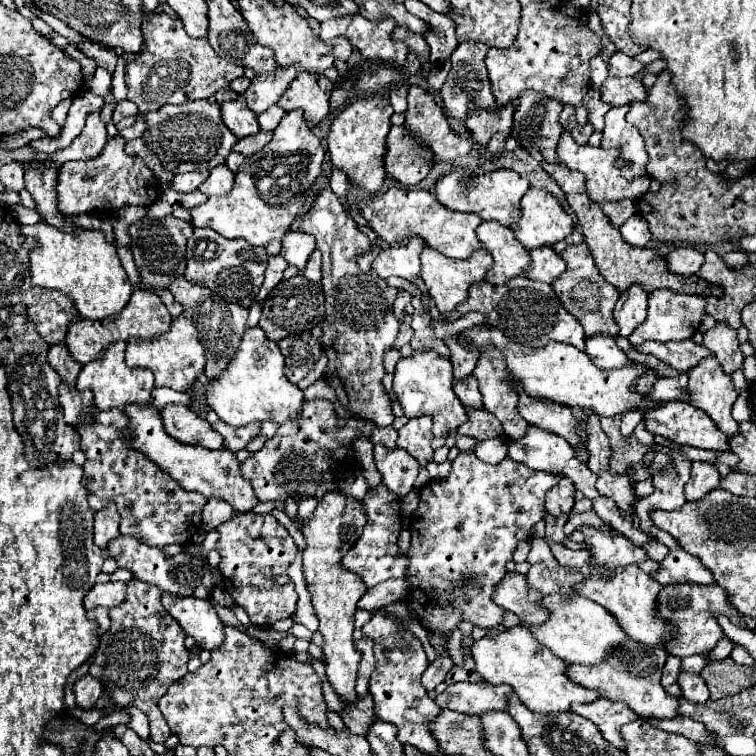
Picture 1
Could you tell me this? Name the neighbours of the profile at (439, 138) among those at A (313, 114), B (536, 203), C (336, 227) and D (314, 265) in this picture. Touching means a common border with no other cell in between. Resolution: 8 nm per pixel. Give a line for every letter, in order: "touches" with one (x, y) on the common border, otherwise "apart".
A: apart
B: apart
C: apart
D: apart

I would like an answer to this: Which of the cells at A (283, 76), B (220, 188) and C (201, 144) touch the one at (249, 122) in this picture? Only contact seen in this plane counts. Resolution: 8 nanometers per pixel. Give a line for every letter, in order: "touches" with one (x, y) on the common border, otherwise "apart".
A: touches (247, 106)
B: apart
C: touches (224, 124)

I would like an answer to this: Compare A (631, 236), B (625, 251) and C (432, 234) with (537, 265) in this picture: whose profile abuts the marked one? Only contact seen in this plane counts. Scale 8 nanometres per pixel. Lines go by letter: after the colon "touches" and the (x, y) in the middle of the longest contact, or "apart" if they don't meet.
A: apart
B: apart
C: apart

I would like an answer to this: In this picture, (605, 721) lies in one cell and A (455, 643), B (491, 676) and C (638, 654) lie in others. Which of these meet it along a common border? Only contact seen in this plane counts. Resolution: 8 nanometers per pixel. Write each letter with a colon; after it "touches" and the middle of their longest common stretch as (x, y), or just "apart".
A: apart
B: touches (583, 702)
C: touches (622, 702)

